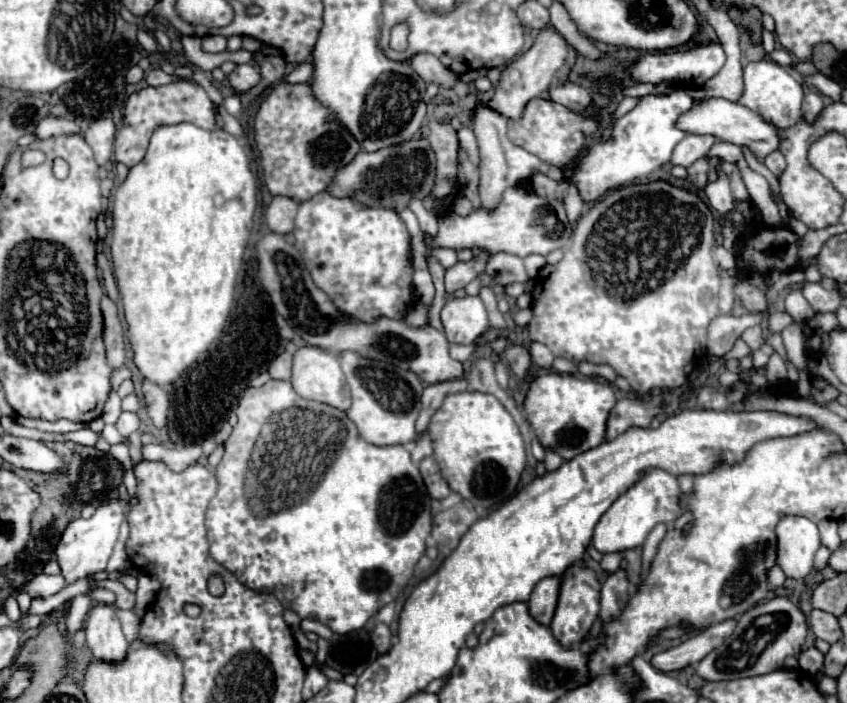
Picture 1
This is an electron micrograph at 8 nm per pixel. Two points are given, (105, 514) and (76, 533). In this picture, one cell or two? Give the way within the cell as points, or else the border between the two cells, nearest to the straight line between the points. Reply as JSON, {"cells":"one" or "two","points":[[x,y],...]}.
{"cells":"one","points":[[89,537]]}

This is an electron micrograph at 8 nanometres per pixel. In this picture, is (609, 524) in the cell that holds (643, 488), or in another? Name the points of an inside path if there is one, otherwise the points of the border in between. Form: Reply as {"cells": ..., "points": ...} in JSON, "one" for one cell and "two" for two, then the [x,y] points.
{"cells":"one","points":[[632,511]]}

